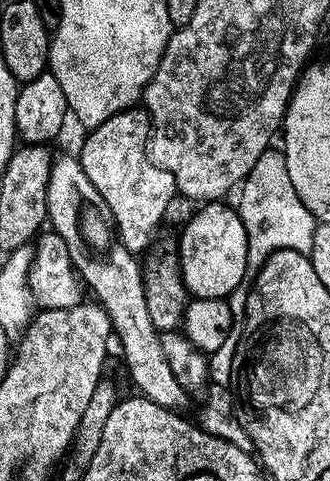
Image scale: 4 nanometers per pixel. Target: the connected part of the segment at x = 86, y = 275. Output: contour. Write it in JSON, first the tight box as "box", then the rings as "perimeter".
{"box":[46,155,189,410],"perimeter":[[[56,155],[52,159],[49,186],[46,187],[46,210],[50,231],[61,234],[61,238],[65,238],[65,246],[69,246],[69,254],[75,271],[79,273],[84,285],[90,291],[91,288],[95,291],[94,299],[103,305],[108,318],[111,319],[114,335],[117,340],[119,336],[119,344],[123,347],[123,360],[127,363],[127,372],[131,375],[132,382],[135,383],[134,391],[149,402],[157,402],[157,406],[183,410],[189,400],[189,393],[180,386],[177,378],[173,378],[173,369],[170,368],[169,362],[165,358],[161,333],[155,329],[152,320],[149,319],[149,309],[145,307],[142,263],[134,255],[123,254],[123,257],[115,264],[115,272],[111,272],[110,266],[101,257],[95,256],[95,252],[110,250],[111,236],[113,240],[111,229],[113,221],[105,198],[101,198],[101,194],[97,194],[97,186],[93,186],[93,182],[89,182],[89,176],[85,174],[76,155]]]}

